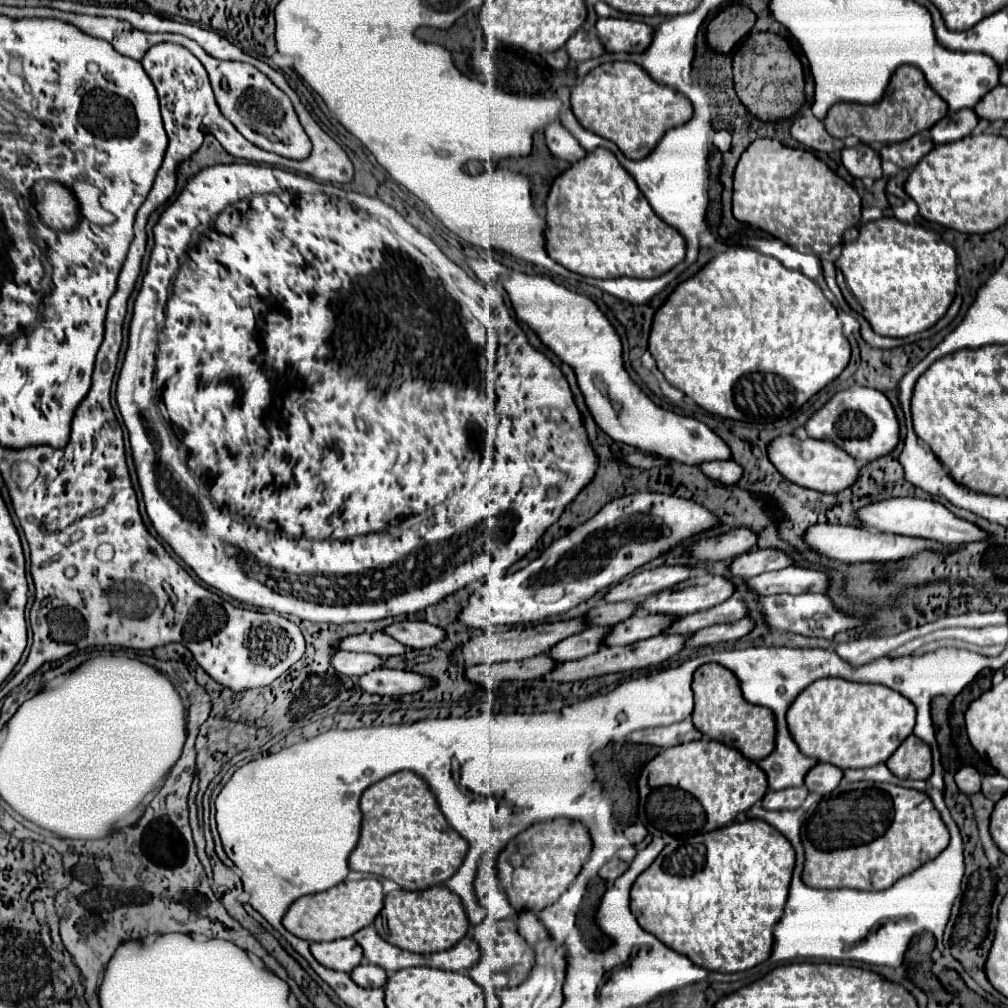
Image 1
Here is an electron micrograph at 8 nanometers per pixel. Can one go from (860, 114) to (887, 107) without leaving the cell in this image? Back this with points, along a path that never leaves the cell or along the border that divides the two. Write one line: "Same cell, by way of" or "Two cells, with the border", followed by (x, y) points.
Same cell, by way of (874, 114)

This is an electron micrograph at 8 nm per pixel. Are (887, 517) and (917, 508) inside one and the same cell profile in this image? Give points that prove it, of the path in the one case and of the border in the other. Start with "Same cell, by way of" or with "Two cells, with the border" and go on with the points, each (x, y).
Same cell, by way of (902, 512)

